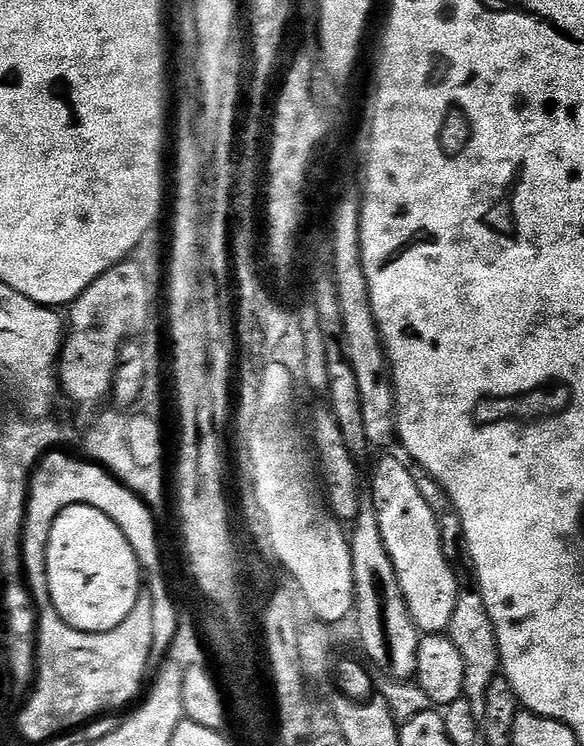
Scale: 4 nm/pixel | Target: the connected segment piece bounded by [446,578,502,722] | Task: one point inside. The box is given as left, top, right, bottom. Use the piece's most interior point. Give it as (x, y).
(471, 630)

